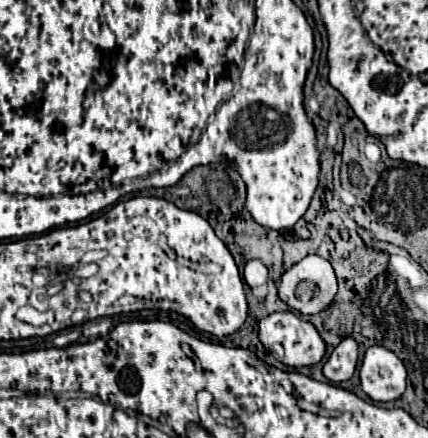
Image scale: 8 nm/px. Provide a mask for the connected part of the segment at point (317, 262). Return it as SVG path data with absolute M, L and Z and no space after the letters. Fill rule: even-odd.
M306 256L298 264L294 264L290 270L284 272L278 288L278 296L282 302L286 302L290 308L298 310L300 314L318 314L328 304L332 304L336 296L336 274L328 260L320 256ZM302 280L312 280L318 284L318 298L312 298L310 302L300 302L294 296L294 288Z

